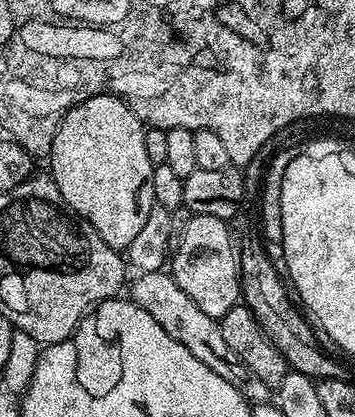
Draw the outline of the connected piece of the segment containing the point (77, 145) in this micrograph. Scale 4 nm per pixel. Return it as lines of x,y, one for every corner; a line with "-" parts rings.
99,93
97,97
86,99
59,118
60,126
55,126
50,154
50,176
62,199
78,215
82,215
82,219
89,221
111,249
117,251
127,250
128,245
134,243
138,231
142,231
146,224
146,215
150,215
152,206
156,204
152,178
154,166
146,151
144,138
146,125
138,113
136,118
135,112
137,110
127,100
114,97
111,93

